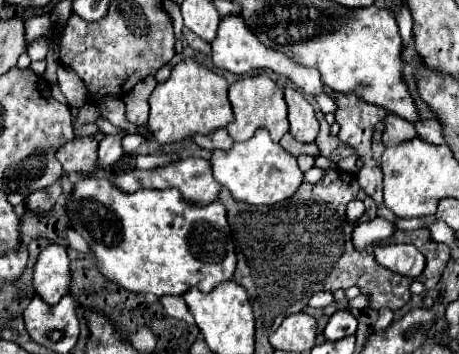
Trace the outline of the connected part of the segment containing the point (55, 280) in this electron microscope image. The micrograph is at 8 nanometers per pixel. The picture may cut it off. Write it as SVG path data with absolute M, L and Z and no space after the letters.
M47 245L33 269L33 287L49 303L55 305L71 287L69 257L61 245Z

